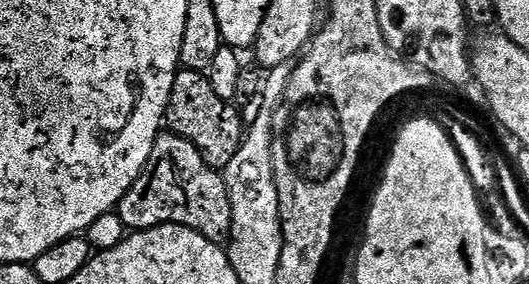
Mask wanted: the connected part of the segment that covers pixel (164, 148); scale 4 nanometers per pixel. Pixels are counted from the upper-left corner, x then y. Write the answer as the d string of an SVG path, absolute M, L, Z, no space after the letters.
M173 132L159 133L140 176L118 201L117 214L130 232L180 224L219 244L229 239L232 228L232 204L225 177L206 163L204 156L187 138L179 138Z

